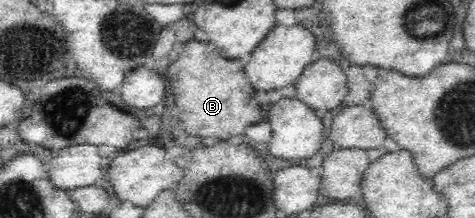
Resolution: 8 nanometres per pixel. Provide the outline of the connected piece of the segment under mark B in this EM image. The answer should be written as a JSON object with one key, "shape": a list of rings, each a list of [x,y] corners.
{"shape":[[[190,41],[184,51],[169,65],[164,75],[176,75],[170,79],[180,121],[186,127],[186,133],[200,135],[206,142],[229,140],[233,135],[244,133],[252,123],[258,123],[266,117],[256,99],[250,81],[244,73],[245,66],[238,59],[222,57],[218,49],[206,41]]]}

